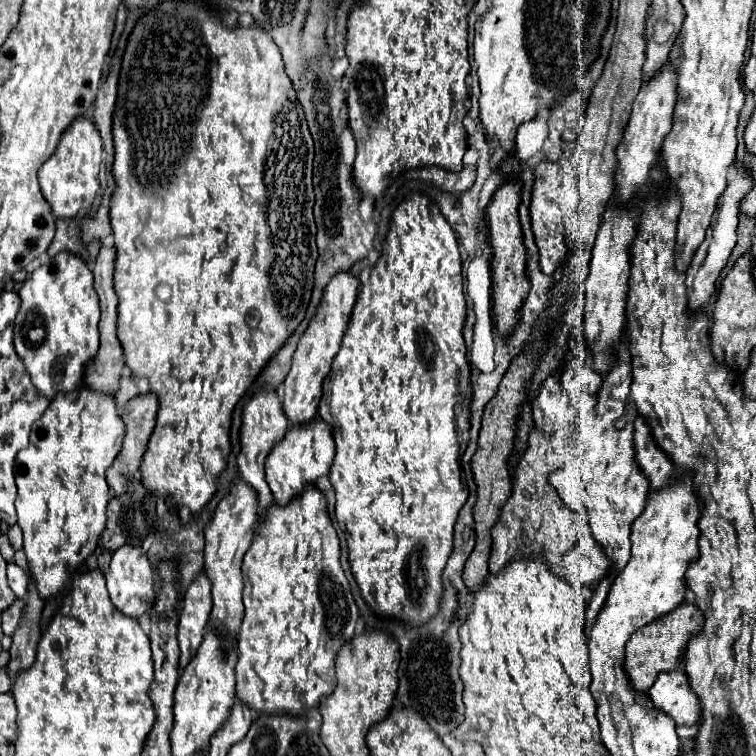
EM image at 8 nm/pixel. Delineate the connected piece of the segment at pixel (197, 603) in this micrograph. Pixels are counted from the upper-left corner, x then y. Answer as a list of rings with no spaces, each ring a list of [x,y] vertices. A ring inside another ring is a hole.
[[[199,574],[185,592],[181,606],[179,632],[177,632],[177,640],[181,648],[179,670],[183,670],[191,662],[197,648],[201,646],[209,622],[209,614],[211,614],[211,582],[207,580],[205,574]]]

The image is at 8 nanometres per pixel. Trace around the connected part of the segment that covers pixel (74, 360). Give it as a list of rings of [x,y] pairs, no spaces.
[[[61,252],[23,282],[19,296],[21,308],[15,320],[15,350],[33,386],[49,400],[59,392],[79,390],[83,386],[85,366],[99,350],[99,302],[93,290],[91,270],[81,258]]]

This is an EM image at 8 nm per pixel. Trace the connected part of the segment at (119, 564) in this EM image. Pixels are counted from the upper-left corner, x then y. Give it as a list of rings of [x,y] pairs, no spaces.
[[[121,546],[119,550],[115,550],[111,564],[109,564],[109,572],[105,574],[105,580],[107,580],[107,590],[109,590],[109,596],[111,596],[111,602],[125,616],[139,618],[153,608],[153,602],[155,602],[153,570],[151,570],[151,564],[147,560],[147,554],[141,548]]]

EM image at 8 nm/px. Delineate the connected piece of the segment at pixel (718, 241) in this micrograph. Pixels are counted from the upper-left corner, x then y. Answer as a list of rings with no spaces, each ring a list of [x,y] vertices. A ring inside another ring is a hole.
[[[737,172],[729,184],[727,184],[727,190],[723,192],[723,196],[719,198],[719,204],[715,208],[715,214],[711,218],[711,226],[707,228],[707,236],[703,240],[703,244],[697,248],[693,260],[691,260],[691,266],[687,270],[687,296],[689,296],[689,306],[691,310],[699,310],[701,306],[707,304],[707,300],[711,298],[713,290],[715,290],[715,280],[719,278],[721,270],[725,268],[727,264],[727,258],[737,242],[737,214],[739,214],[739,202],[741,198],[751,190],[751,178],[743,172]]]

